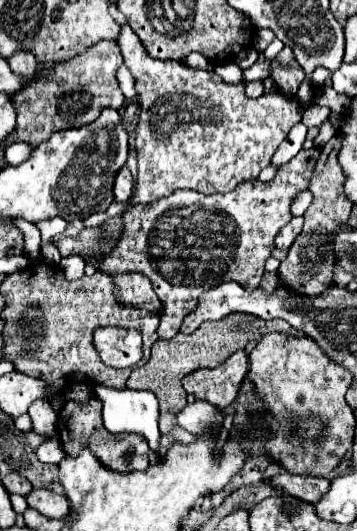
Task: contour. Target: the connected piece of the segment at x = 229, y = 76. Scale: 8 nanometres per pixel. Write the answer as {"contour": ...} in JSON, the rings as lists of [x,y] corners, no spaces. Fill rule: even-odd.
{"contour":[[[225,60],[225,62],[215,64],[213,70],[215,70],[225,82],[243,82],[243,80],[241,80],[243,70],[241,70],[235,62],[231,62],[231,60]]]}

